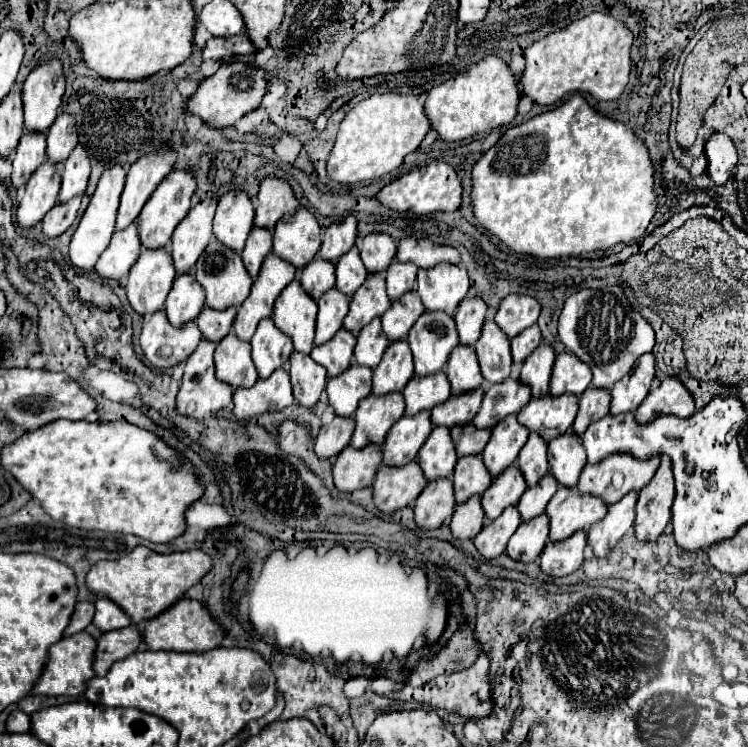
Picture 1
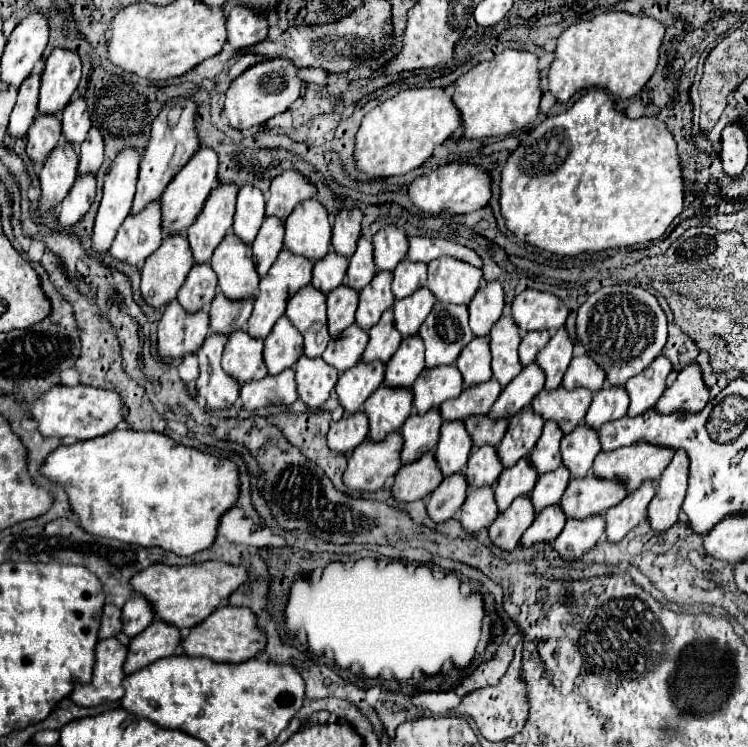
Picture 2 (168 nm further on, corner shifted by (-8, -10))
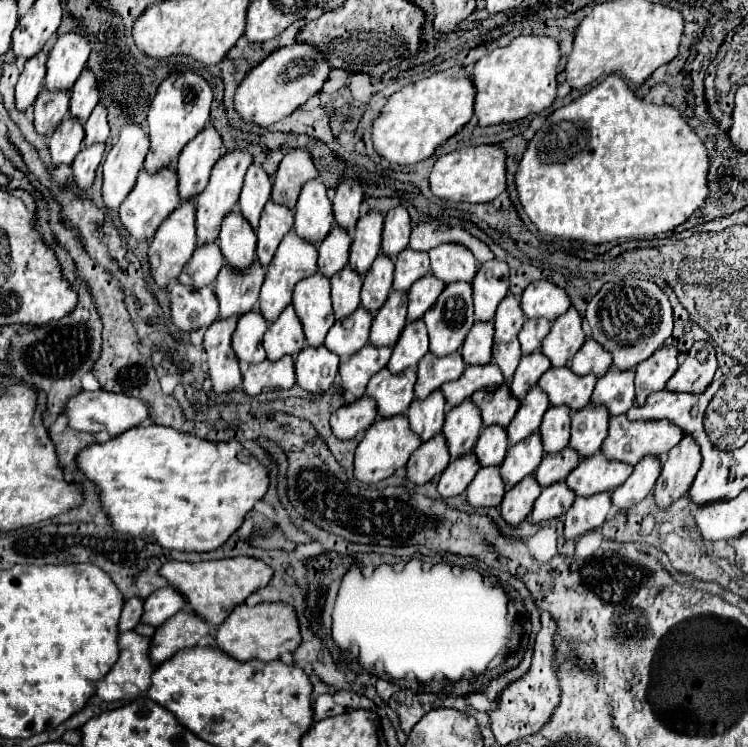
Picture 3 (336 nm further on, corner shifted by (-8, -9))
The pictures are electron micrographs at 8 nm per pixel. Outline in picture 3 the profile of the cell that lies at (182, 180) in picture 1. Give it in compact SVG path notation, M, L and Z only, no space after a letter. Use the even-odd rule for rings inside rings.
M209 124L197 138L193 138L185 150L181 152L181 158L177 162L177 174L179 174L179 196L181 200L195 198L203 192L203 188L209 182L209 174L213 164L221 158L223 140L221 134Z

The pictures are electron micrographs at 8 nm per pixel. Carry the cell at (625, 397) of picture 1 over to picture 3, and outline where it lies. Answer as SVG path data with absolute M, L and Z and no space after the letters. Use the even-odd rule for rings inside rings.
M663 346L661 350L653 352L651 358L647 358L637 366L637 376L635 376L637 398L635 400L639 406L645 402L649 394L665 388L667 380L677 370L677 356L679 356L677 346Z

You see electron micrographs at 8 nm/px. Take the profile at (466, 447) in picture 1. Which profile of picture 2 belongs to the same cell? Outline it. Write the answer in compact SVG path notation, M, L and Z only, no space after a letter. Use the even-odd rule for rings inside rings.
M473 415L473 417L465 419L465 427L467 427L469 437L475 447L483 447L483 445L497 447L505 435L507 419L491 421L487 415Z

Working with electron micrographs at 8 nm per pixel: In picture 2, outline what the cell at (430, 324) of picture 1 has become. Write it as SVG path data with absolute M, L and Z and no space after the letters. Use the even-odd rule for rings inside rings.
M435 303L429 317L419 329L425 343L425 367L453 365L461 349L473 339L469 329L469 313L463 305Z

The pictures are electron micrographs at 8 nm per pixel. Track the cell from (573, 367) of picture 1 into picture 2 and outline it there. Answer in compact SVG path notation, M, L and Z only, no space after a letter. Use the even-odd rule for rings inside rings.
M583 355L583 357L575 357L571 361L561 385L565 389L585 387L589 391L599 391L603 387L603 383L605 383L605 373L597 367L597 363L593 363L593 359Z

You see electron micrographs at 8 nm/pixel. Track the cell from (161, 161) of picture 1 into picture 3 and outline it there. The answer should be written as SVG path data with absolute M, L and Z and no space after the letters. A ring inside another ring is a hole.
M191 70L171 72L159 84L147 116L151 148L145 158L145 168L149 172L157 172L163 166L171 166L171 162L181 154L183 146L207 126L211 102L213 102L213 88L201 74L195 74Z

